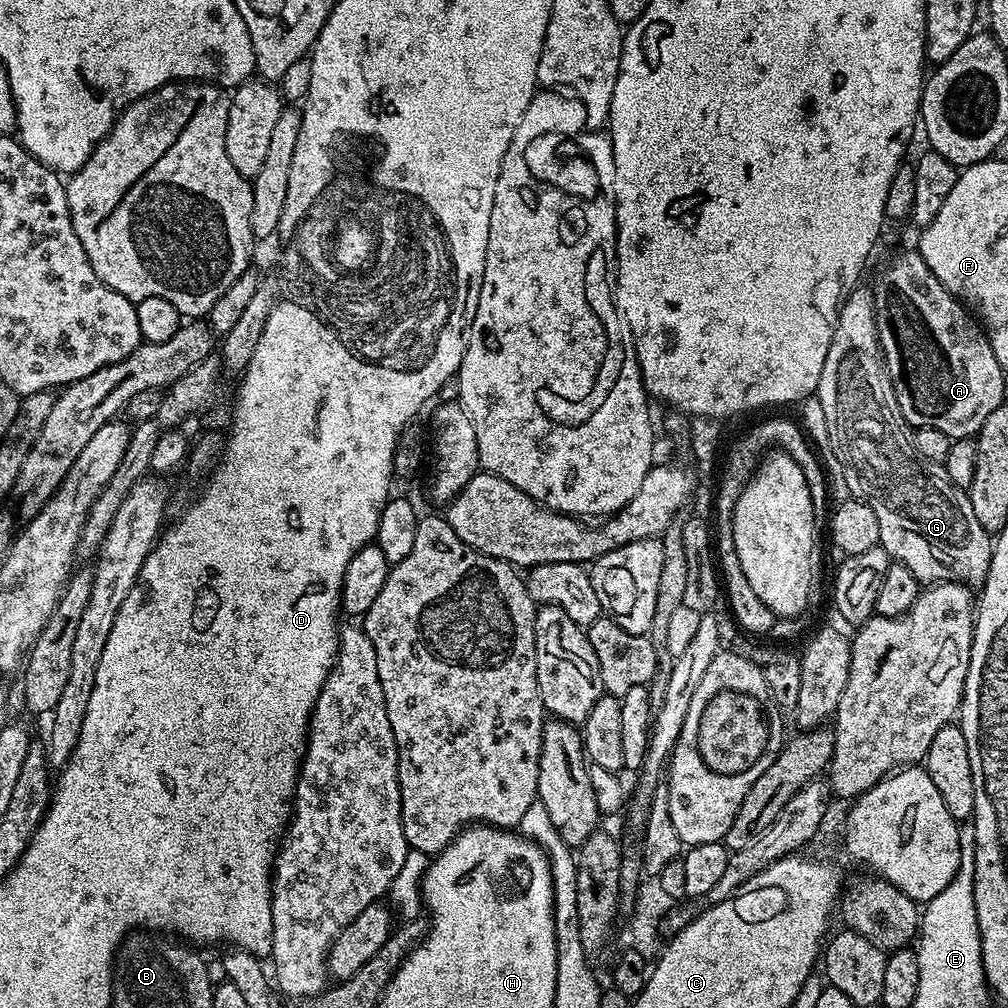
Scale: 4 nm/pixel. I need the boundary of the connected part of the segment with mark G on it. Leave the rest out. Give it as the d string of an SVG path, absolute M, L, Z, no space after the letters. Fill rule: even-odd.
M857 286L853 288L851 294L844 299L843 306L840 307L838 322L834 330L834 338L830 342L830 350L826 354L826 362L822 366L820 385L818 385L815 390L815 395L818 396L822 402L823 413L826 414L826 427L829 430L829 444L833 448L833 453L838 456L838 460L842 462L842 469L845 471L846 486L849 487L849 497L853 500L866 502L870 506L870 510L874 510L874 514L878 518L878 534L880 535L879 547L884 548L886 554L895 561L895 563L906 566L906 570L910 570L910 574L914 574L914 578L918 578L921 585L931 586L934 584L943 584L945 582L959 582L979 590L984 587L986 574L990 570L992 546L994 543L993 537L982 526L982 522L978 522L978 518L974 514L974 506L970 506L970 498L968 497L967 491L962 488L954 487L942 464L926 462L926 458L922 458L918 454L918 450L912 441L913 429L906 422L906 418L898 406L896 391L892 385L888 367L884 364L884 352L880 349L878 326L876 325L876 298L871 287L864 287L865 286Z

